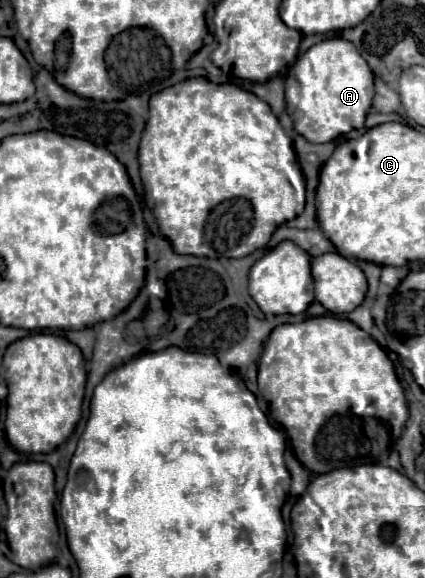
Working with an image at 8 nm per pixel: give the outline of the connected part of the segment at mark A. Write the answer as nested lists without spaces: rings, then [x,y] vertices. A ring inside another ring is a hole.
[[[342,37],[312,45],[298,56],[285,78],[286,111],[294,121],[294,129],[310,143],[328,143],[350,129],[362,129],[372,97],[374,75],[356,47]]]

